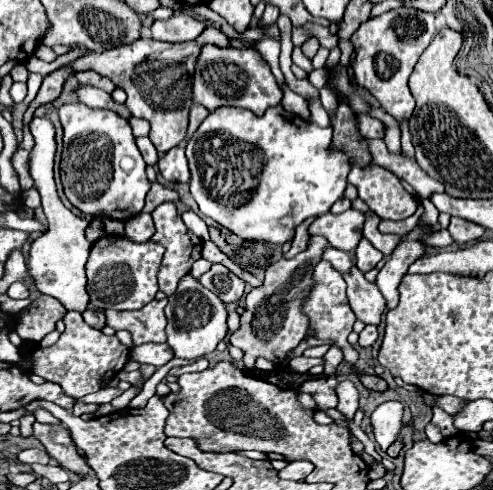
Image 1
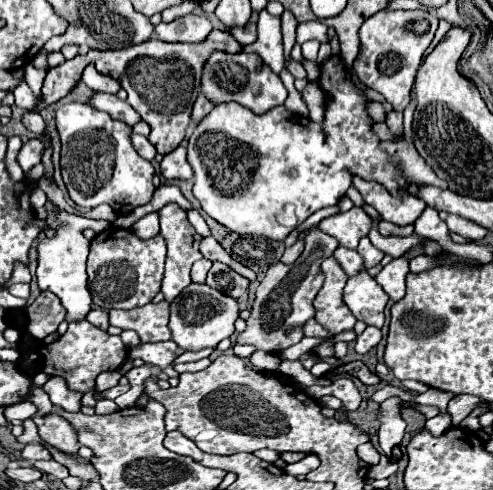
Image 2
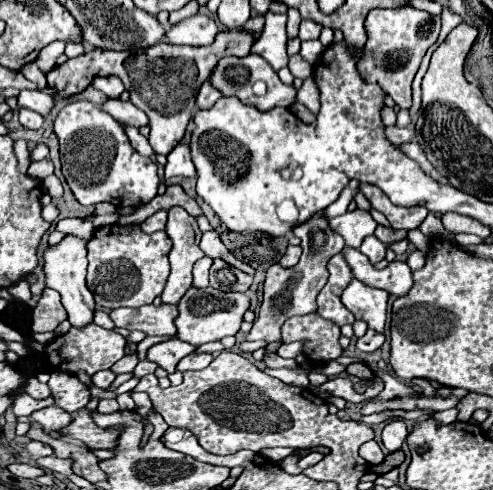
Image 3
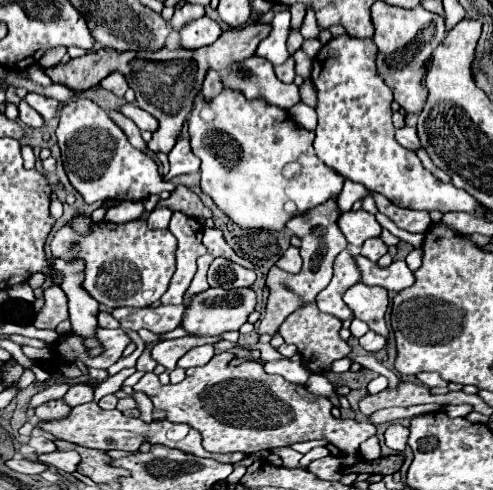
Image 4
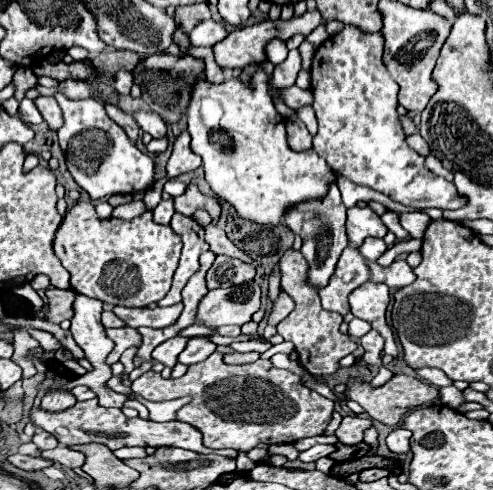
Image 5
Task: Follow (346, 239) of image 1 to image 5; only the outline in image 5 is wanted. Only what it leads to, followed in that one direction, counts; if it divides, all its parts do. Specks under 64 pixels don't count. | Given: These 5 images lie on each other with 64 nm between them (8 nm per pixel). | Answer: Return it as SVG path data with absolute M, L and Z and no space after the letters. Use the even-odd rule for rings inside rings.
M354 206L348 210L346 230L348 230L350 242L354 242L356 246L360 246L364 242L364 238L368 238L368 236L384 238L388 234L388 228L380 220L380 216L368 206L364 206L364 208Z

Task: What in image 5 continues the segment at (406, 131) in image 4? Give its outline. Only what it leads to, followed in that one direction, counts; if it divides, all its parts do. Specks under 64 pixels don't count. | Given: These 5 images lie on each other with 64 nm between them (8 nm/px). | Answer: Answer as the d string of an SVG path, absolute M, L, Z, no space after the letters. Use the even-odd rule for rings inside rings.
M414 134L414 136L408 136L408 144L422 156L430 156L430 148L426 144L426 140L422 140L420 134Z

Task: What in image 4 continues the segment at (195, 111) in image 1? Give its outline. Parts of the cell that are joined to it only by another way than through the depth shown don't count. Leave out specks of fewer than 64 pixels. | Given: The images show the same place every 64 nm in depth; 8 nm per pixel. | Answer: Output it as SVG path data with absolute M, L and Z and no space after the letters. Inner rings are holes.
M208 70L206 78L204 78L204 86L202 86L202 94L210 100L212 96L216 96L216 92L222 90L222 78L216 70Z

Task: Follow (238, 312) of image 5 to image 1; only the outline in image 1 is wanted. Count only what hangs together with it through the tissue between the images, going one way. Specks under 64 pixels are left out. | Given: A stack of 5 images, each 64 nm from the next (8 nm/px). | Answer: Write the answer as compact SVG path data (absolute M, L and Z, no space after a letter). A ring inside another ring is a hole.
M190 274L180 282L180 288L174 296L168 298L166 306L166 334L168 344L174 348L174 356L178 358L202 358L216 350L216 344L228 336L228 306L208 288L204 288Z

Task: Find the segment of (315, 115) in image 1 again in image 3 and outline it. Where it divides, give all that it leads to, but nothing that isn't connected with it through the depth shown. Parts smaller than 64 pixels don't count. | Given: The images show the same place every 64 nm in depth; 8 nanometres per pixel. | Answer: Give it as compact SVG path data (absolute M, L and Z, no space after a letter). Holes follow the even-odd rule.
M312 76L310 78L306 78L304 80L304 84L302 84L302 88L298 90L298 96L296 96L296 100L298 102L302 102L306 108L310 108L314 114L320 110L320 100L318 100L318 88L316 88L316 82L312 80Z

